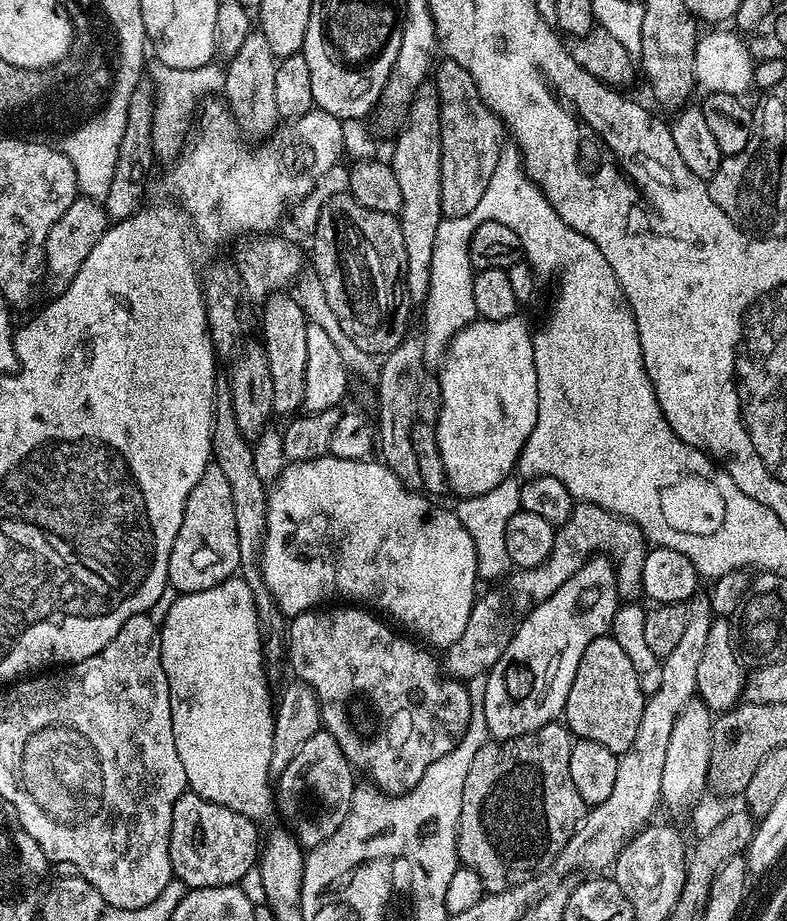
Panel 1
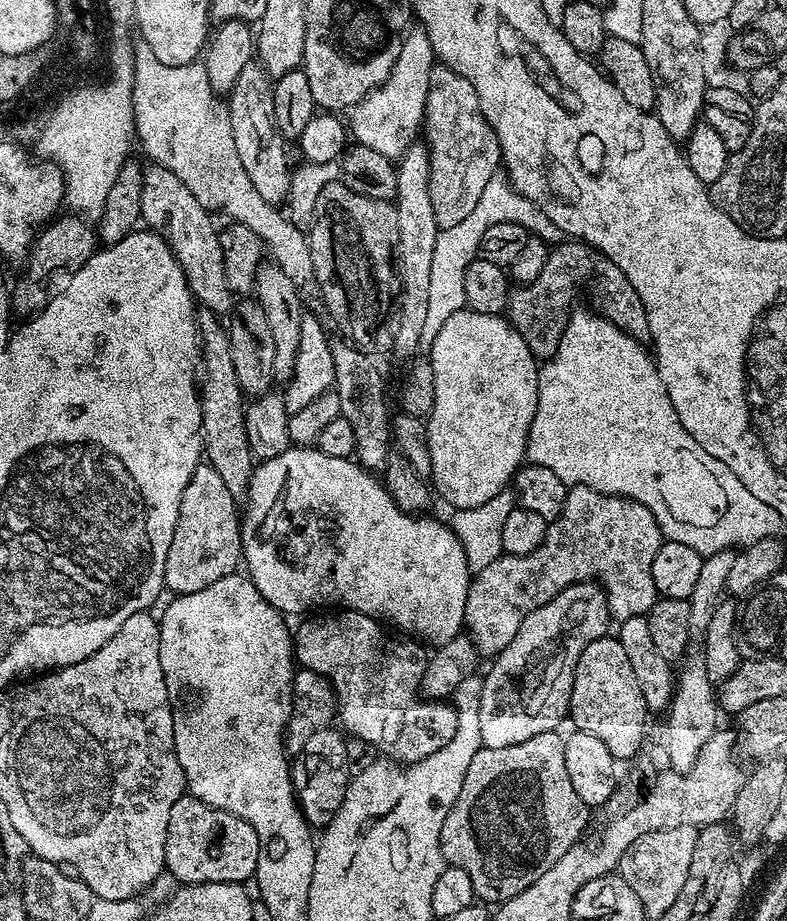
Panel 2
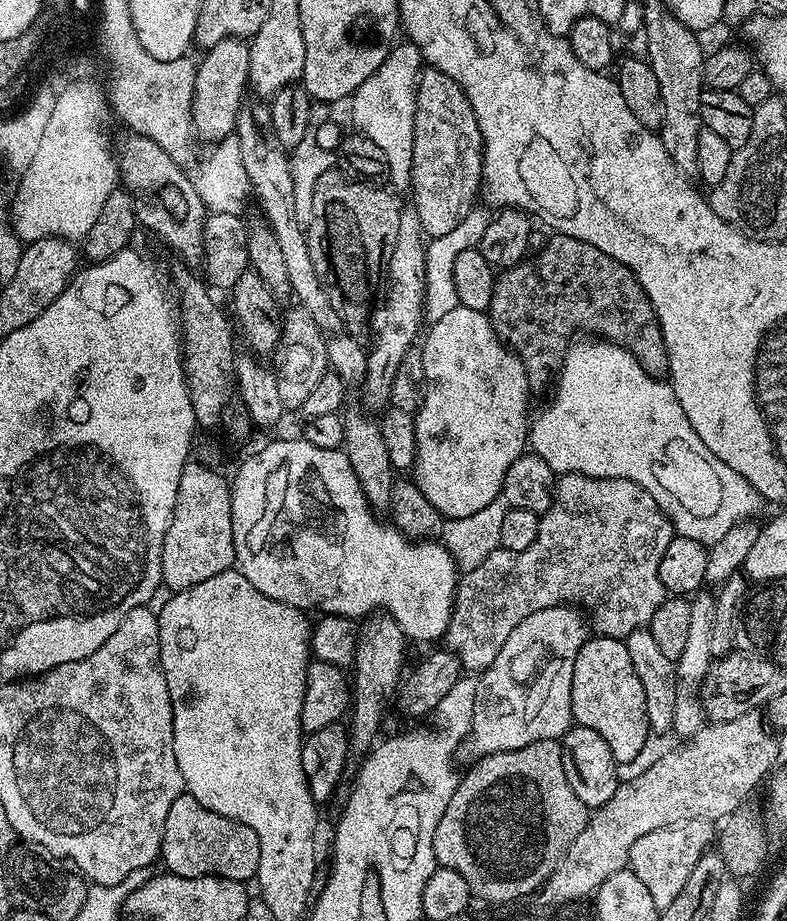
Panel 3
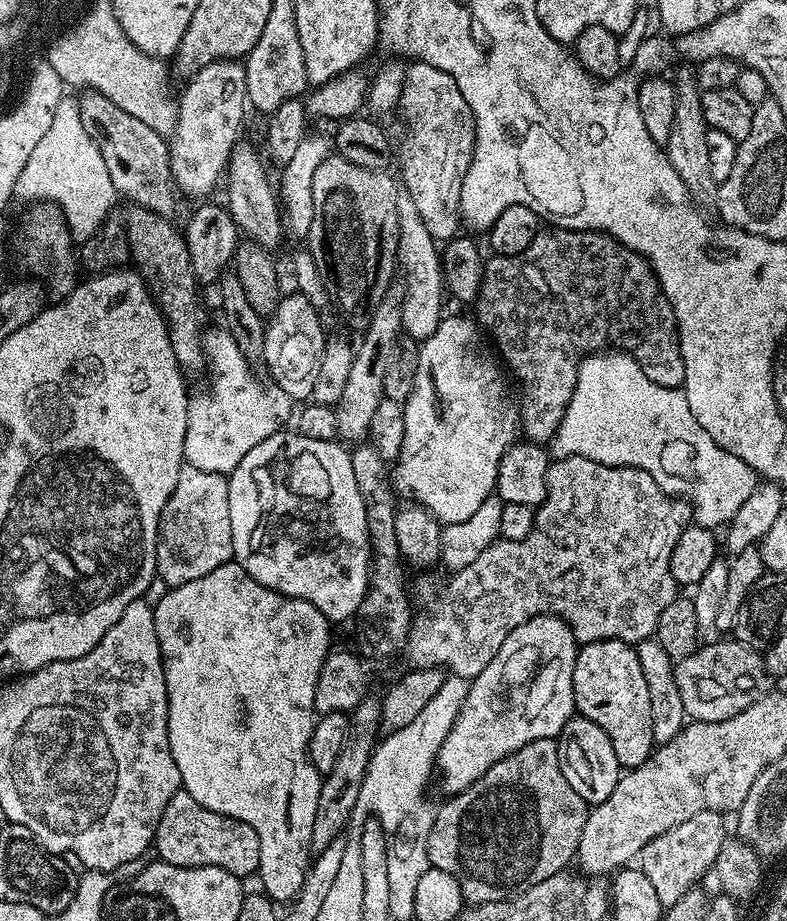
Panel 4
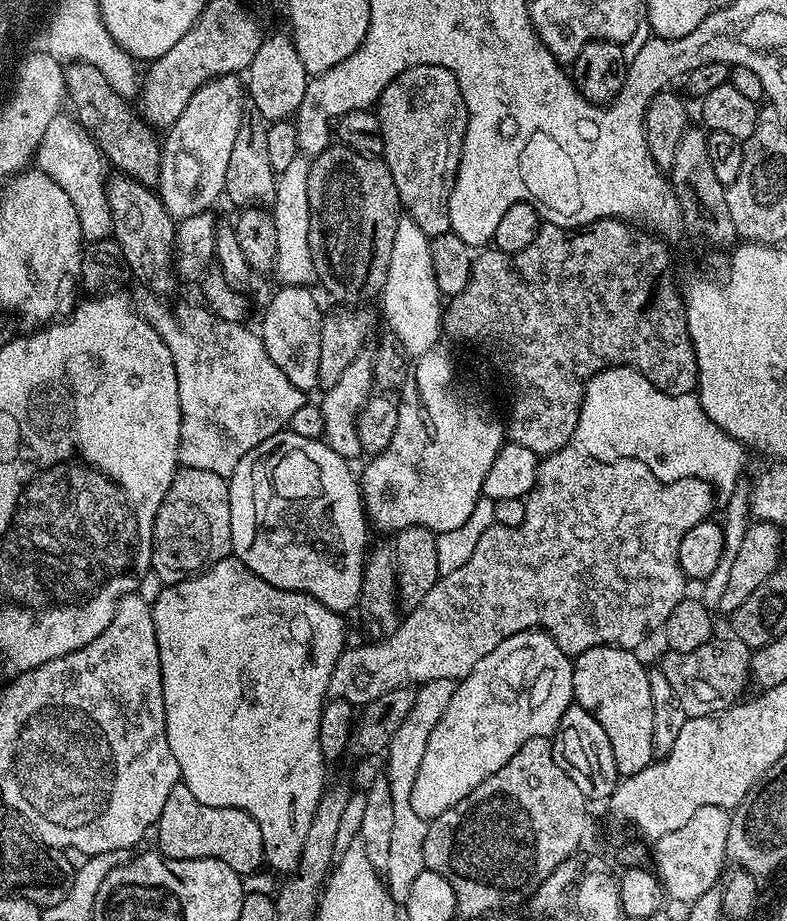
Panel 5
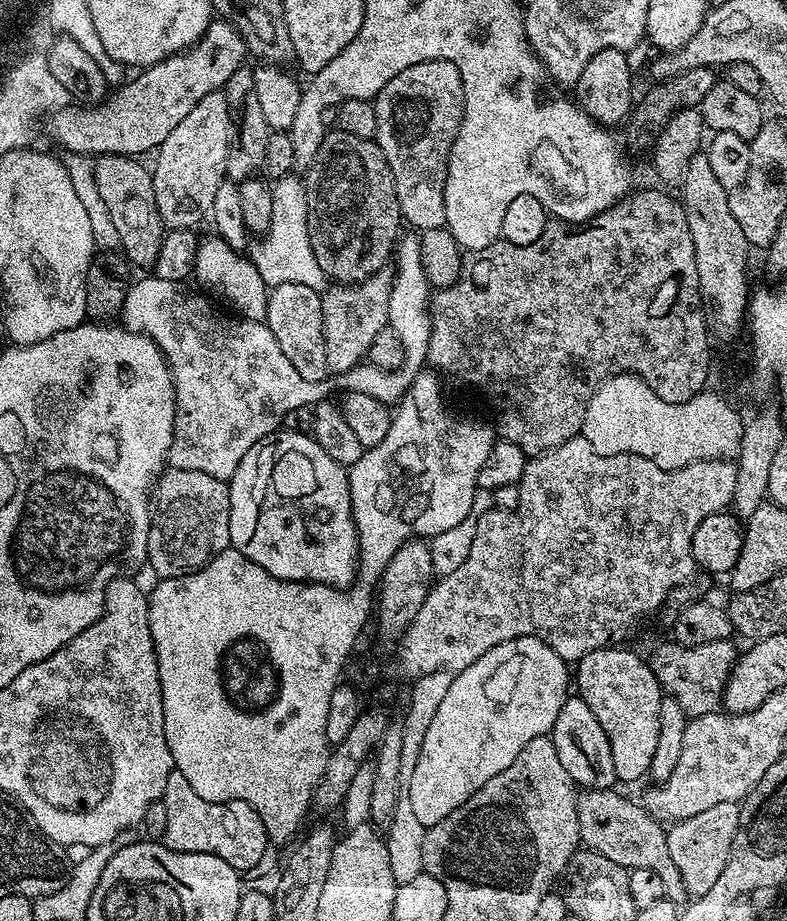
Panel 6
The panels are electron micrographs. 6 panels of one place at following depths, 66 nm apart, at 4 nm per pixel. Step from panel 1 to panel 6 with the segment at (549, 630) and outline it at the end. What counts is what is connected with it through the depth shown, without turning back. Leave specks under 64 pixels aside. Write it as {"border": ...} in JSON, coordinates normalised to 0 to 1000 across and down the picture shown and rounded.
{"border":[[[681,691],[638,697],[618,706],[618,710],[597,719],[597,723],[578,731],[572,749],[567,749],[567,758],[557,765],[546,784],[546,793],[539,798],[531,827],[526,827],[526,836],[516,843],[518,877],[530,890],[527,894],[543,901],[562,893],[562,888],[577,884],[577,879],[582,879],[600,863],[612,858],[612,853],[618,853],[628,840],[638,840],[638,836],[643,836],[643,832],[648,832],[658,819],[663,819],[668,806],[679,806],[679,801],[700,796],[709,780],[709,771],[714,771],[723,755],[723,722]]]}

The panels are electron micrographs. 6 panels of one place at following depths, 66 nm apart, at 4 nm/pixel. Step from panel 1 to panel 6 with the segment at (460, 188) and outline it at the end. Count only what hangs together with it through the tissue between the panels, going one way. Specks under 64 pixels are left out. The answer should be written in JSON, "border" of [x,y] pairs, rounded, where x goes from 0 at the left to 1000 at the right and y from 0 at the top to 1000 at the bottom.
{"border":[[[565,65],[516,72],[516,76],[501,80],[501,85],[485,93],[476,106],[475,128],[480,128],[480,141],[475,151],[485,167],[490,167],[498,186],[512,242],[530,253],[565,246],[569,168],[588,123],[590,103],[582,72]]]}

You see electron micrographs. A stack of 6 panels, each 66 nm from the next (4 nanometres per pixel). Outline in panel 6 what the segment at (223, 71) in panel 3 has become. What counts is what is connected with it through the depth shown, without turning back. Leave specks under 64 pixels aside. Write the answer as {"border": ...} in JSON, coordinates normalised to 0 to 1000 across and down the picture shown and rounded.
{"border":[[[283,99],[262,102],[262,106],[257,106],[257,111],[252,111],[252,115],[247,115],[247,119],[241,119],[241,124],[236,124],[236,128],[231,128],[231,132],[226,132],[226,137],[221,137],[221,141],[216,141],[216,150],[211,150],[211,154],[206,154],[197,166],[197,169],[199,168],[198,182],[192,183],[196,219],[210,249],[248,249],[250,246],[248,243],[258,235],[260,238],[268,231],[272,211],[276,208],[277,202],[282,202],[282,198],[290,189],[287,172],[296,147],[295,125]]]}

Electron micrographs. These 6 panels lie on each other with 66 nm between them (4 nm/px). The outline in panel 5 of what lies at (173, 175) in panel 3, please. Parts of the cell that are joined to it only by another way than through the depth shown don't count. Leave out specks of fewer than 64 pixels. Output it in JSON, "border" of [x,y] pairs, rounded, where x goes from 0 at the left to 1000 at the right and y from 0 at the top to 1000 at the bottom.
{"border":[[[91,67],[81,76],[81,93],[84,97],[84,109],[94,123],[95,130],[116,148],[118,154],[127,162],[127,166],[139,179],[147,181],[149,188],[170,193],[175,198],[189,202],[198,202],[203,199],[203,163],[205,153],[199,144],[168,117],[159,105],[152,104],[136,92],[135,86],[117,71]]]}

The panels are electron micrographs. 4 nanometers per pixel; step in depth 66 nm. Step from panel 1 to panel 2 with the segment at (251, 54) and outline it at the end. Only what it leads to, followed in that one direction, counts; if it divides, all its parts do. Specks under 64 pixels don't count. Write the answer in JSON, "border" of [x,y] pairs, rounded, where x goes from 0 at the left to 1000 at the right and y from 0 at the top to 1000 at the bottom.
{"border":[[[329,68],[315,69],[287,102],[287,112],[299,162],[302,163],[309,183],[333,215],[346,223],[356,224],[367,216],[372,183],[366,182],[366,165],[361,162],[363,149],[353,141],[353,132],[348,132],[347,90],[347,84]]]}

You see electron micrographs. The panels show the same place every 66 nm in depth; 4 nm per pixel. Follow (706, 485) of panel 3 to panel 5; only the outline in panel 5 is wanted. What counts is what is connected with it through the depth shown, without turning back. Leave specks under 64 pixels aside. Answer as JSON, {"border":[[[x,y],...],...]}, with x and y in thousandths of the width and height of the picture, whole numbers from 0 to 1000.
{"border":[[[797,397],[770,400],[766,404],[759,404],[757,407],[753,408],[751,415],[747,416],[746,421],[742,423],[742,435],[737,442],[737,453],[734,454],[729,478],[736,486],[745,493],[750,493],[761,499],[813,499],[834,516],[834,518],[836,518],[836,520],[844,522],[846,526],[881,517],[888,521],[900,522],[911,535],[917,534],[917,536],[926,536],[934,532],[936,526],[942,524],[944,518],[940,516],[945,512],[945,494],[948,494],[945,483],[942,482],[940,479],[933,477],[933,474],[922,472],[919,465],[915,465],[907,457],[900,454],[900,451],[895,448],[889,440],[888,429],[877,426],[867,428],[865,430],[846,428],[841,423],[836,423],[831,420],[814,404],[809,404],[807,400]]]}

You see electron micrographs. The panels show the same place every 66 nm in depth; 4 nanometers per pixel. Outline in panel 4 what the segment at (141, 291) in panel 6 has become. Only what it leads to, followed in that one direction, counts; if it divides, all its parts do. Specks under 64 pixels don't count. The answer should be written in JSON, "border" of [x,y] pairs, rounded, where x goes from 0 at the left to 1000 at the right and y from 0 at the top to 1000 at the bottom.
{"border":[[[283,354],[266,355],[259,362],[259,390],[262,392],[264,421],[255,426],[245,425],[239,432],[239,461],[236,463],[236,480],[234,481],[234,502],[238,507],[268,512],[292,515],[328,484],[328,480],[338,480],[349,469],[357,468],[361,460],[367,459],[374,447],[374,435],[357,421],[334,417],[320,405],[321,396],[302,380],[302,371]]]}

